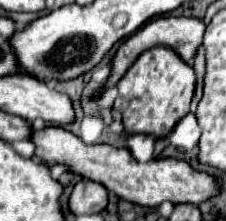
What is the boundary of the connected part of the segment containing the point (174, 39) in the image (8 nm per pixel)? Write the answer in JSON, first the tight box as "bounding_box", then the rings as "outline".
{"bounding_box":[94,17,204,99],"outline":[[[158,17],[158,19],[152,19],[150,23],[146,23],[140,31],[136,31],[134,35],[130,35],[116,51],[114,59],[112,59],[112,69],[110,69],[110,77],[106,79],[106,83],[94,91],[94,99],[100,97],[102,93],[106,93],[108,89],[112,89],[124,75],[124,71],[150,47],[158,47],[158,45],[164,45],[164,47],[170,47],[174,49],[186,63],[192,63],[192,57],[196,53],[196,49],[200,47],[202,43],[202,35],[204,35],[204,23],[200,19],[192,19],[192,17]]]}

